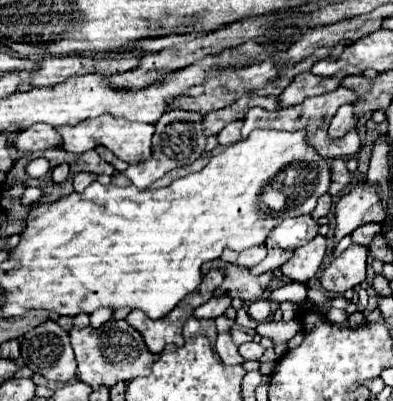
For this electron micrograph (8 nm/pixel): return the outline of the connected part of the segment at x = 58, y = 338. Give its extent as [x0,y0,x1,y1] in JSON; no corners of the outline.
[21,322,77,382]

